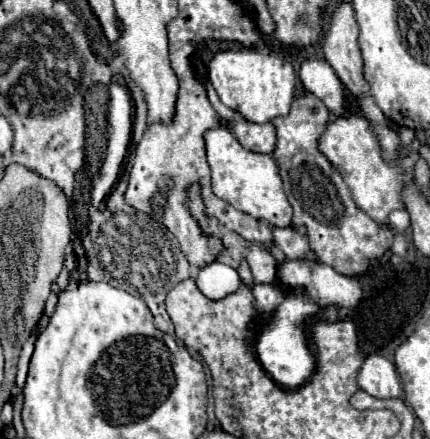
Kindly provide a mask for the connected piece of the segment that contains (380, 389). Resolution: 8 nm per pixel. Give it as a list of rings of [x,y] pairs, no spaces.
[[[370,354],[364,358],[358,376],[358,388],[376,398],[400,398],[400,380],[396,366],[380,354]]]

